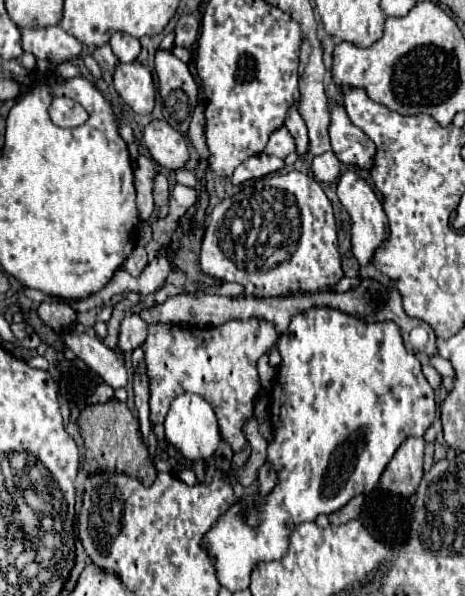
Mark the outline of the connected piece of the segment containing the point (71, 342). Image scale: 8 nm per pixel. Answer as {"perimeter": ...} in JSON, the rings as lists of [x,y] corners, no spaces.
{"perimeter":[[[66,333],[64,341],[112,389],[128,385],[128,371],[116,349],[110,349],[98,337],[86,333]]]}

